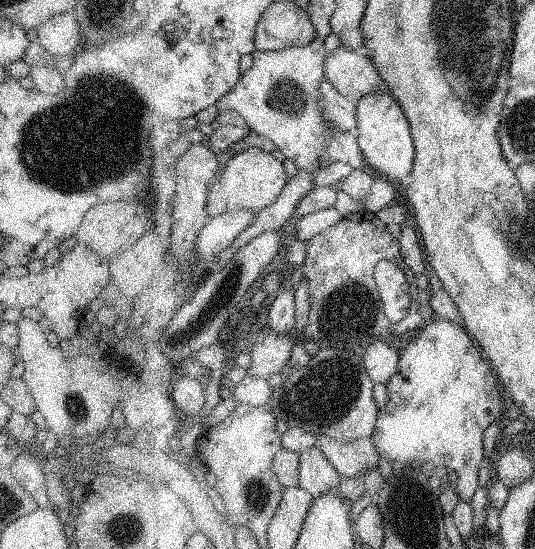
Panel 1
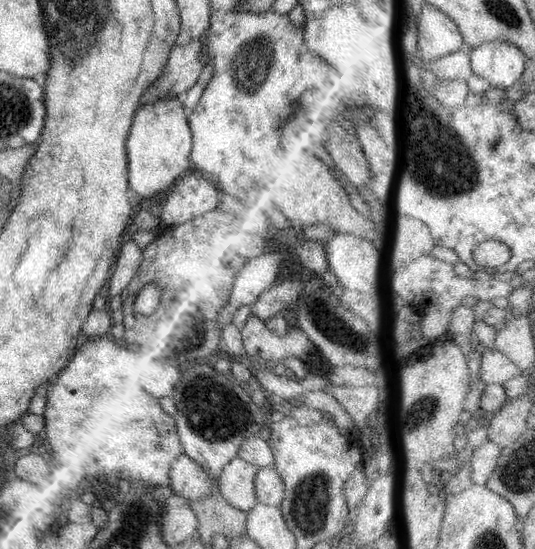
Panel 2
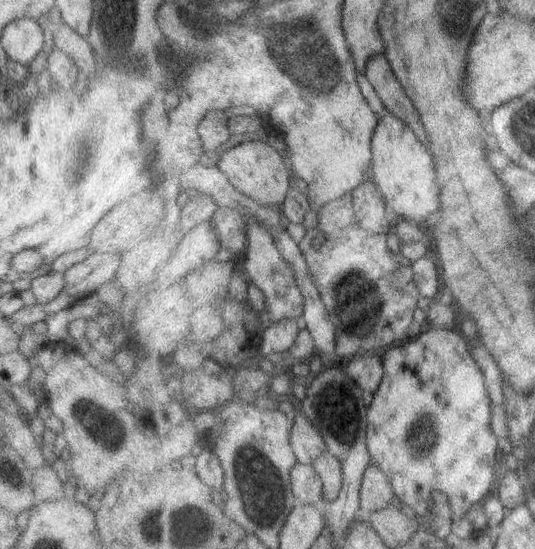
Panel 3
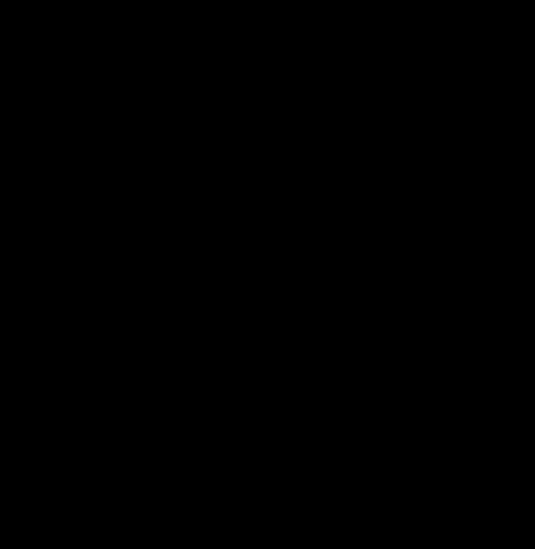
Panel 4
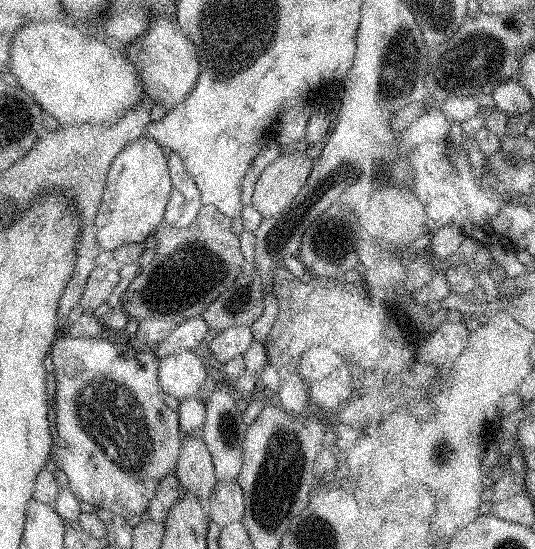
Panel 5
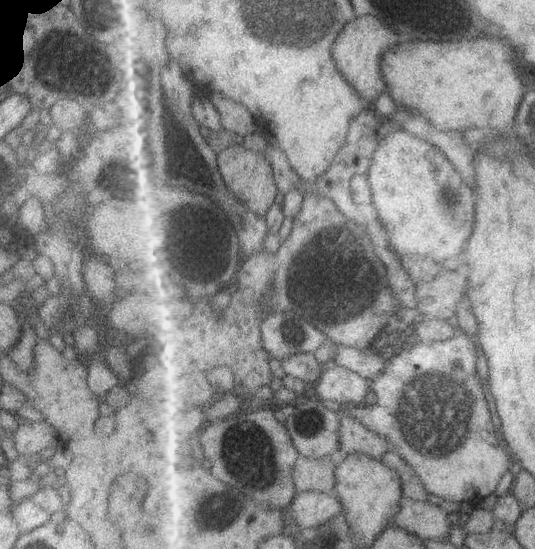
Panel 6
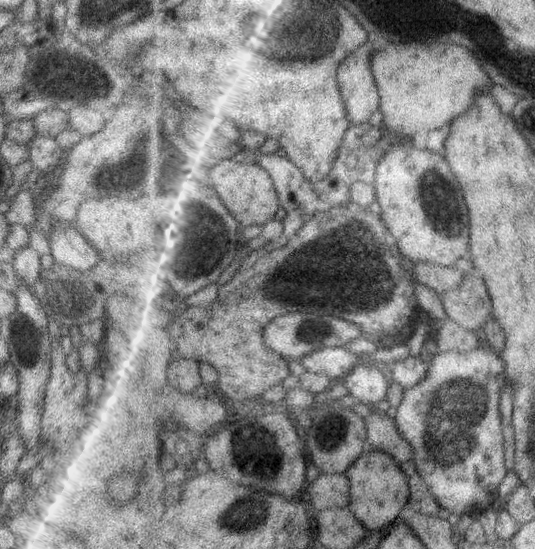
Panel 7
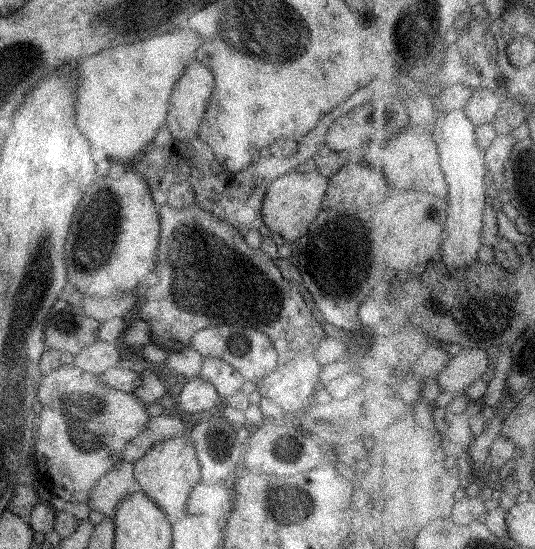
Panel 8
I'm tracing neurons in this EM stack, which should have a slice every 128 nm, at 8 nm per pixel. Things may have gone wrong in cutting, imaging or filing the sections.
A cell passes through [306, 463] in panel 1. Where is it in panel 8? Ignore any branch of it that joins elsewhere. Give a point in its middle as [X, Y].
[160, 427]

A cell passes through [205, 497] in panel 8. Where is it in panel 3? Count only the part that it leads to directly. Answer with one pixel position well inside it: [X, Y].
[307, 485]

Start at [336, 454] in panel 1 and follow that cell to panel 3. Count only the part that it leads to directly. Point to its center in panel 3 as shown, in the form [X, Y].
[378, 491]

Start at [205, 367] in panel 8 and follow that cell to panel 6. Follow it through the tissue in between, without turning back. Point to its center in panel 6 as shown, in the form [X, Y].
[304, 366]

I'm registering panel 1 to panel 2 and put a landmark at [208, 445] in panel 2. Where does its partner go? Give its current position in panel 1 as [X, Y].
[346, 433]

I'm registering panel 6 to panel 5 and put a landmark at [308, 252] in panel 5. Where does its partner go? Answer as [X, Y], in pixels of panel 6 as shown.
[225, 259]

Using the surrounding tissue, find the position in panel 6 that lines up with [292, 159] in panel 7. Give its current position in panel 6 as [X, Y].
[284, 144]

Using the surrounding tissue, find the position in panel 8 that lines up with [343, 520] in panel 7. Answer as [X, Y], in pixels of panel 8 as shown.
[201, 522]

